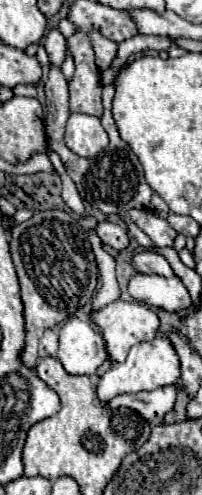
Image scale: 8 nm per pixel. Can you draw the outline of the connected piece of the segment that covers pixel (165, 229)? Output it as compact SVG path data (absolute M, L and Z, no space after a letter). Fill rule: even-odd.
M132 209L132 213L128 213L130 219L154 241L156 247L172 247L174 237L178 235L166 219L154 215L148 209Z

